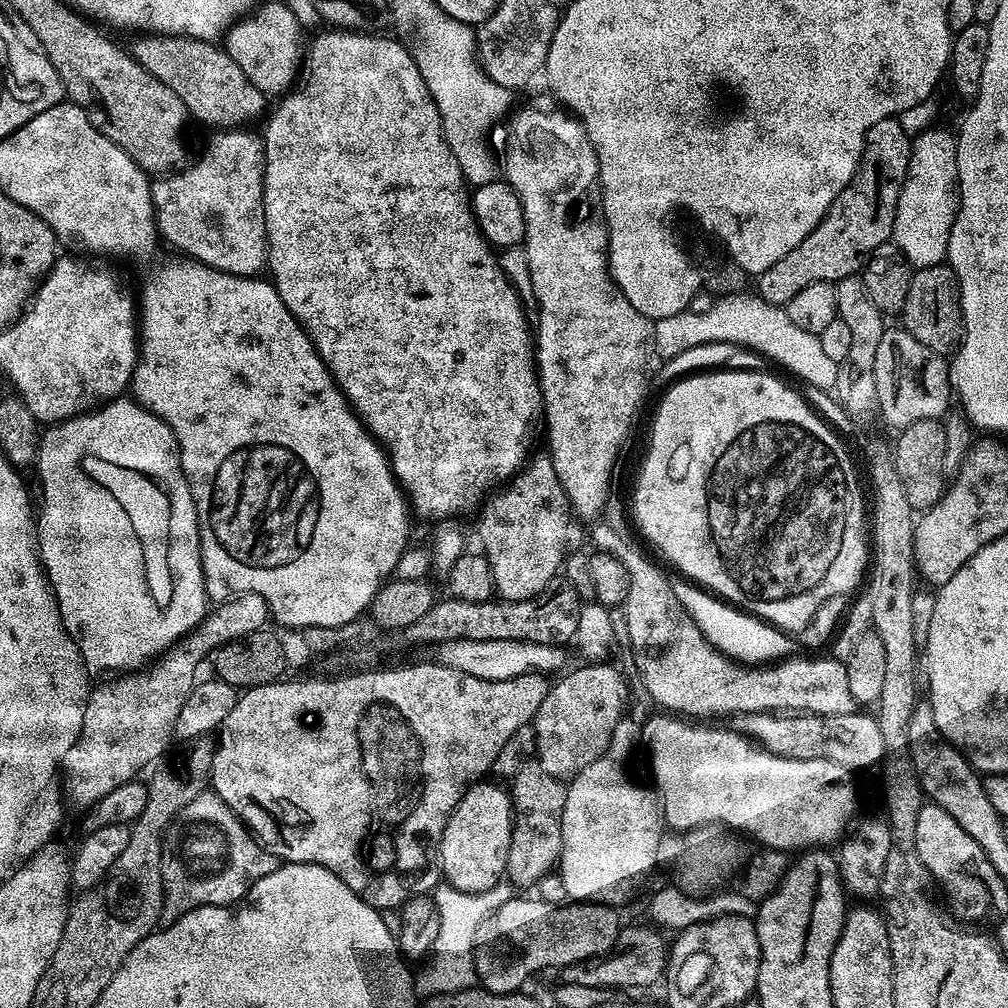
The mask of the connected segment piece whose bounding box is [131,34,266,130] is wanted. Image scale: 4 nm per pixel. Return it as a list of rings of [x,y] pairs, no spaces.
[[[144,34],[137,40],[140,41],[136,48],[131,49],[132,57],[143,68],[150,70],[158,82],[166,82],[166,86],[170,86],[170,90],[182,98],[193,121],[201,120],[202,123],[209,124],[212,130],[240,130],[251,125],[248,124],[251,120],[265,115],[264,92],[258,90],[258,86],[246,78],[246,74],[242,74],[234,58],[230,58],[230,54],[215,43],[195,40],[189,36],[159,34]]]

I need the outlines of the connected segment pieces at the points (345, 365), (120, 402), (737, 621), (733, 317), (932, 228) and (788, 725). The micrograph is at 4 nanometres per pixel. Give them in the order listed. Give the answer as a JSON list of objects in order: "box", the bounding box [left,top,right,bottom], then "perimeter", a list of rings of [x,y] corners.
[{"box":[262,30,544,522],"perimeter":[[[351,30],[327,31],[321,31],[316,45],[307,49],[302,64],[302,80],[305,80],[305,84],[301,83],[279,101],[281,104],[273,110],[272,117],[270,112],[268,125],[262,131],[264,217],[268,239],[266,268],[269,273],[272,271],[271,283],[276,285],[282,302],[286,302],[290,314],[311,338],[316,353],[328,367],[332,381],[348,401],[348,407],[361,425],[375,437],[379,447],[384,449],[392,467],[392,475],[411,511],[429,522],[460,518],[463,512],[471,508],[479,509],[485,497],[511,480],[529,459],[532,427],[536,420],[538,424],[544,411],[540,373],[536,371],[534,332],[530,324],[528,328],[528,320],[524,317],[524,308],[520,305],[521,293],[500,268],[497,253],[474,218],[469,185],[458,166],[458,158],[454,158],[446,142],[438,106],[422,74],[418,74],[418,66],[411,52],[391,35],[388,37]]]},{"box":[34,398,210,673],"perimeter":[[[117,398],[108,401],[107,404],[93,411],[84,413],[82,416],[74,416],[70,420],[62,420],[58,424],[51,425],[51,427],[49,427],[47,431],[41,435],[39,447],[44,450],[44,460],[37,457],[34,464],[36,468],[41,464],[44,464],[44,476],[38,480],[39,487],[44,488],[44,505],[42,505],[41,508],[39,505],[38,508],[38,551],[40,553],[40,562],[44,565],[44,571],[47,575],[48,583],[52,585],[52,595],[55,596],[56,601],[58,602],[58,610],[62,614],[62,622],[66,626],[66,630],[70,634],[70,638],[78,646],[78,650],[82,654],[85,668],[91,670],[93,673],[108,672],[111,668],[120,668],[116,670],[137,669],[140,665],[143,665],[152,657],[164,652],[160,644],[165,644],[165,646],[170,648],[172,644],[174,644],[172,636],[179,640],[180,637],[176,634],[176,632],[178,632],[181,636],[188,635],[184,628],[191,632],[192,630],[188,627],[188,624],[191,624],[191,626],[195,628],[196,625],[204,619],[206,609],[210,604],[204,590],[204,571],[200,566],[200,531],[198,530],[198,514],[196,513],[196,507],[194,506],[194,498],[190,494],[190,486],[186,482],[186,474],[180,465],[180,451],[176,445],[174,434],[170,430],[170,426],[166,422],[162,422],[162,418],[158,418],[153,412],[146,411],[140,404],[136,403],[135,399]]]},{"box":[671,576,798,666],"perimeter":[[[676,576],[671,579],[671,589],[684,609],[694,620],[703,636],[711,642],[719,652],[726,654],[733,660],[749,666],[762,666],[793,655],[798,648],[797,641],[779,628],[755,617],[751,613],[738,609],[727,601],[712,595],[699,585]]]},{"box":[672,290,838,389],"perimeter":[[[746,290],[721,296],[711,303],[701,312],[685,310],[673,315],[676,317],[676,344],[672,344],[672,348],[676,348],[678,358],[703,344],[737,344],[740,348],[761,352],[766,359],[781,364],[786,371],[793,372],[812,388],[835,389],[838,365],[823,352],[819,335],[802,330],[802,326],[794,326],[781,305],[766,302],[758,294],[752,293],[751,296]]]},{"box":[892,126,959,269],"perimeter":[[[932,126],[917,134],[911,141],[911,158],[908,159],[907,176],[903,188],[899,192],[898,210],[892,227],[892,240],[900,248],[913,269],[945,263],[950,242],[950,230],[956,221],[959,204],[959,188],[957,186],[957,144],[955,133],[950,130]]]},{"box":[738,710,885,770],"perimeter":[[[857,710],[850,714],[833,716],[759,712],[739,717],[738,728],[764,751],[776,756],[791,760],[829,760],[859,770],[868,768],[871,764],[879,765],[885,757],[882,730],[878,730],[875,715],[863,716],[862,712]]]}]

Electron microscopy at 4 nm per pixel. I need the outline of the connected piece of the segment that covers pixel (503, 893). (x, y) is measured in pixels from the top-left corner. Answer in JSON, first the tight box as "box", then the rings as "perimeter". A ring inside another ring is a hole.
{"box":[414,882,513,998],"perimeter":[[[447,882],[436,885],[431,898],[438,910],[438,936],[434,938],[431,953],[427,957],[428,965],[420,973],[415,973],[414,987],[417,997],[427,998],[447,992],[461,992],[477,983],[473,948],[478,924],[513,896],[513,885],[508,882],[496,884],[485,892],[463,892]]]}

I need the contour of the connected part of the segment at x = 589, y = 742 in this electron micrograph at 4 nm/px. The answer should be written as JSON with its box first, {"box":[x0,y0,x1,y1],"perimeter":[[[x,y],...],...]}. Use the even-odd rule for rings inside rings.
{"box":[531,662,625,778],"perimeter":[[[600,662],[595,666],[584,666],[588,668],[576,668],[572,673],[569,674],[568,680],[564,680],[560,685],[549,687],[548,693],[546,694],[546,698],[542,698],[542,706],[540,707],[540,711],[538,715],[531,721],[531,725],[533,730],[536,731],[536,754],[535,759],[539,760],[540,765],[542,766],[542,770],[546,770],[546,774],[550,774],[551,776],[558,776],[561,778],[571,778],[576,776],[585,768],[586,766],[590,766],[590,762],[594,762],[597,760],[601,754],[606,750],[606,746],[610,742],[610,738],[614,734],[614,726],[618,724],[620,719],[622,719],[622,715],[625,713],[624,710],[624,680],[619,676],[618,673],[615,672],[614,669],[611,668],[611,663],[608,662]]]}

